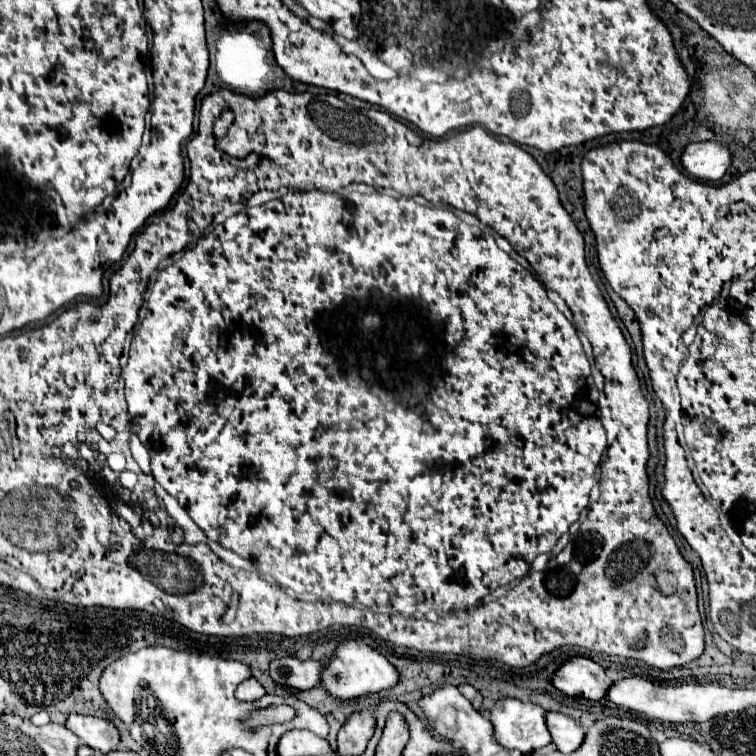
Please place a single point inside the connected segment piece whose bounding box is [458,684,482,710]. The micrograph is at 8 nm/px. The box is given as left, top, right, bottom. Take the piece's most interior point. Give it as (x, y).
(473, 696)

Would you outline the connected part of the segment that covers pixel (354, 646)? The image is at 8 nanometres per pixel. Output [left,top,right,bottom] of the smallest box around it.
[320,640,398,700]

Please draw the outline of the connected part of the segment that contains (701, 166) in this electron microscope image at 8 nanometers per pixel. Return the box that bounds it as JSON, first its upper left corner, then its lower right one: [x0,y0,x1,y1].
[682,140,732,180]

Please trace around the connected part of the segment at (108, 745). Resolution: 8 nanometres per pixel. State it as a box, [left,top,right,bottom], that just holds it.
[66,714,122,754]

